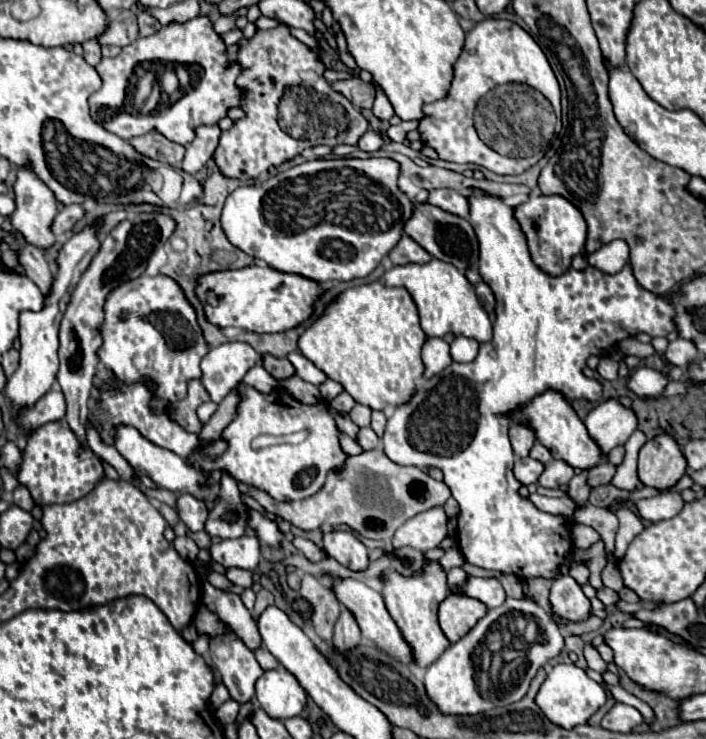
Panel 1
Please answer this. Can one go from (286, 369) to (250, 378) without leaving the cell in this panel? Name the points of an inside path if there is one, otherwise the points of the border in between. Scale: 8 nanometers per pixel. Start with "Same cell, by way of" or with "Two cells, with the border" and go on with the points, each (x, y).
Two cells, with the border (263, 366), (274, 378), (276, 378), (276, 380), (279, 381)

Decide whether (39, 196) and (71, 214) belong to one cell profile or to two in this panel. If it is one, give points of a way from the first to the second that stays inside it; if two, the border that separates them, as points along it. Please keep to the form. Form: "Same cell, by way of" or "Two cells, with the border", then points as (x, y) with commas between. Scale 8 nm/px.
Two cells, with the border (59, 205), (58, 213), (56, 214), (56, 217), (54, 218), (54, 221), (51, 225), (52, 232), (55, 234), (55, 237), (59, 239)

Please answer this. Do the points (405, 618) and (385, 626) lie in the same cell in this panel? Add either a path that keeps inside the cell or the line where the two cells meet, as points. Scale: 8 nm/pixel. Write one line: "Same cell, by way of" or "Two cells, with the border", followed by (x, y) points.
Two cells, with the border (382, 594), (386, 608), (394, 622), (396, 622), (402, 638), (412, 647), (412, 654), (415, 658), (415, 662), (412, 664)

